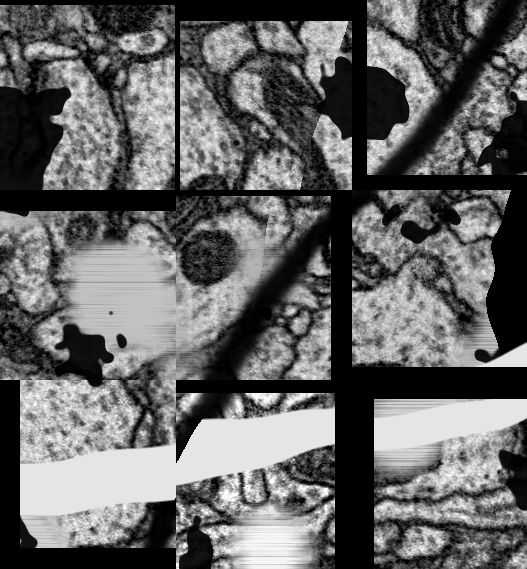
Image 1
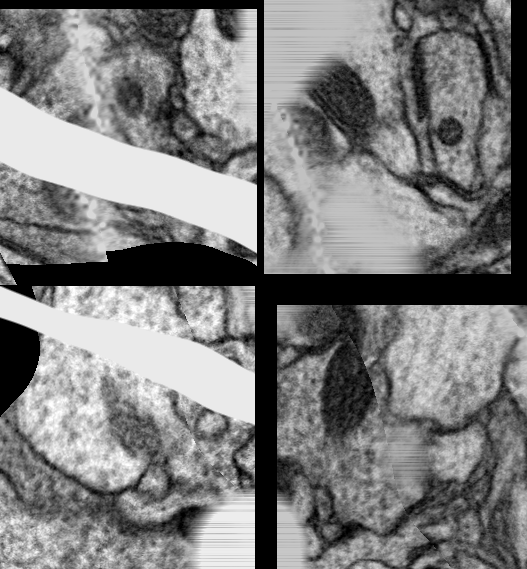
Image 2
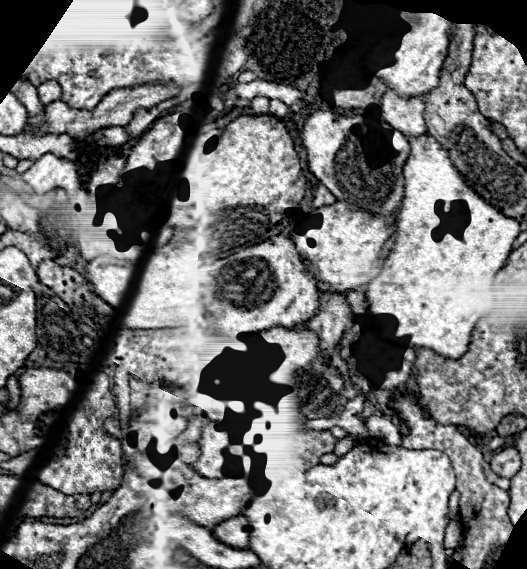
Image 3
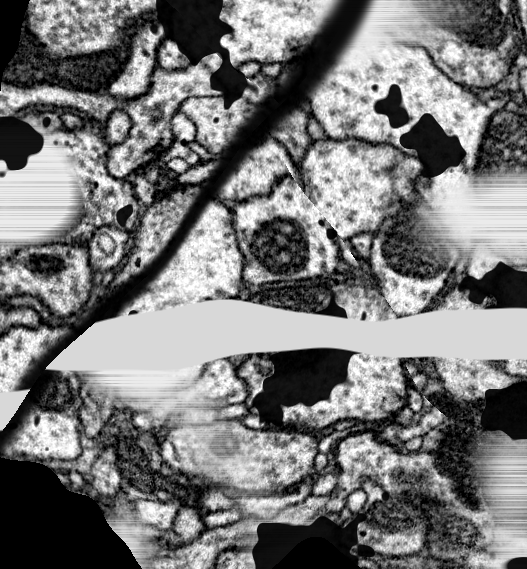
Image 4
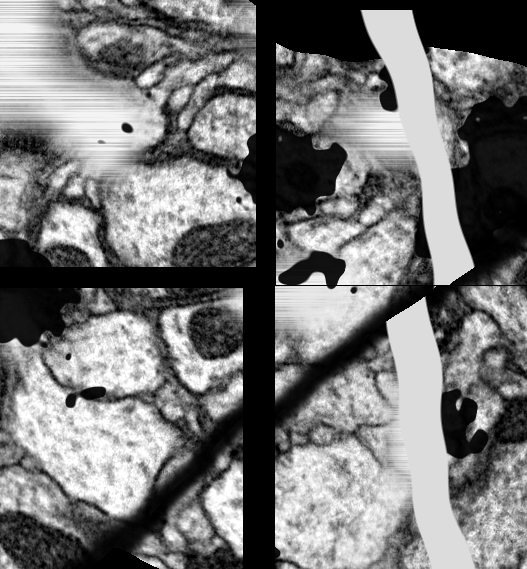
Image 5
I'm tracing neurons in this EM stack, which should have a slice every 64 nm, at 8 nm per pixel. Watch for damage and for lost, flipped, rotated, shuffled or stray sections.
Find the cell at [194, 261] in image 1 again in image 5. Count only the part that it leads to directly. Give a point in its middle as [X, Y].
[204, 343]

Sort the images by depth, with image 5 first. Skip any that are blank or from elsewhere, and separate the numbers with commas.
5, 4, 3, 2, 1

